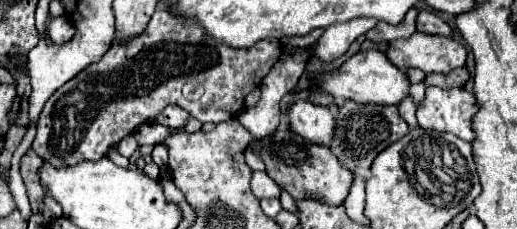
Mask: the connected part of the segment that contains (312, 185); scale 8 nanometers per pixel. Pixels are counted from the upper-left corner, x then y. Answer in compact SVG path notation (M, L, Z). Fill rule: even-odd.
M278 128L272 138L254 142L252 144L254 152L262 158L266 164L266 174L280 186L284 188L294 200L318 200L328 206L340 206L354 182L354 174L330 152L330 148L322 148L318 144L306 144L302 136L292 132L290 128Z

